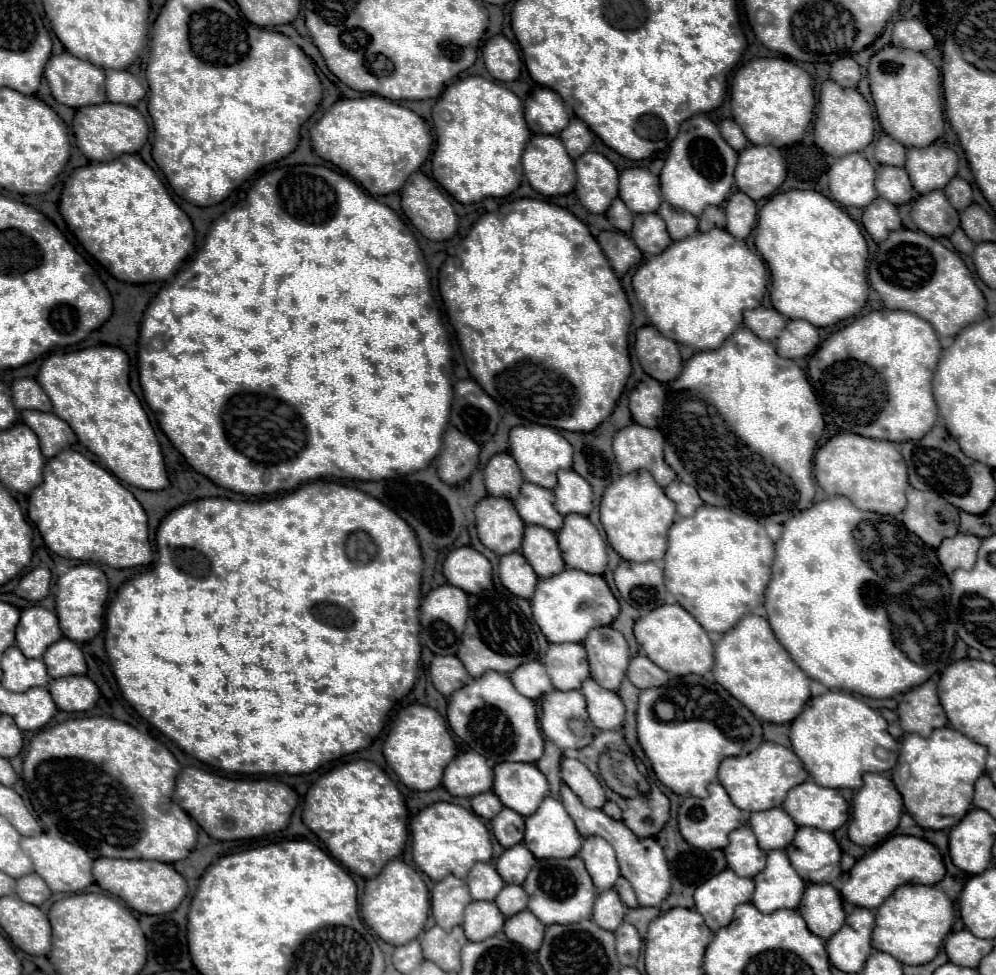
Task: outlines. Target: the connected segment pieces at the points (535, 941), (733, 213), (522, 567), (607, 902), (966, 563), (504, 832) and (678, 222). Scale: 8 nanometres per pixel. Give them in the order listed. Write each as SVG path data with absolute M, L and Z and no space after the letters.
M528 910L518 912L516 916L508 918L504 924L504 934L512 942L516 942L522 948L532 950L532 952L536 952L540 948L544 930L546 930L546 926L536 916L532 916L532 912L528 912Z
M734 192L726 202L726 230L736 236L738 240L744 240L754 224L756 224L756 204L750 196L744 192Z
M512 552L512 554L504 554L500 558L500 568L498 568L500 580L502 584L520 598L530 598L536 584L538 584L538 576L536 572L532 572L532 566L528 564L528 560L524 560L524 556L520 552Z
M606 890L606 892L598 894L592 920L596 920L596 924L600 924L600 928L614 932L622 924L624 914L626 914L626 906L622 904L616 890Z
M956 534L954 538L946 538L940 548L936 550L940 562L942 562L942 568L946 574L952 574L956 568L964 568L964 570L970 570L974 564L976 564L976 552L980 548L980 538L978 536L972 536L972 534Z
M502 808L502 812L492 820L492 830L504 848L516 846L524 838L524 818L510 808Z
M662 202L660 204L658 214L666 222L668 234L670 234L670 238L674 242L676 240L684 240L684 238L692 236L698 230L698 218L696 216L692 216L690 212L672 208L672 204L668 204L668 202Z

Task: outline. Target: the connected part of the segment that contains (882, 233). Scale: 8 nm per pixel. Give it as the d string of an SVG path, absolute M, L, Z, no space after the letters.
M876 198L870 206L866 206L864 216L862 216L862 224L876 242L886 240L888 232L898 230L902 226L900 216L898 216L898 208L884 198Z

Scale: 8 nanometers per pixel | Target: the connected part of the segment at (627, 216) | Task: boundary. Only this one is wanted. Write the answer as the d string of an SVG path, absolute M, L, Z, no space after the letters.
M616 198L616 200L612 202L612 208L606 212L606 216L608 216L610 224L612 224L616 230L626 232L626 234L630 232L634 214L632 214L632 212L626 208L626 204L624 204L620 198Z

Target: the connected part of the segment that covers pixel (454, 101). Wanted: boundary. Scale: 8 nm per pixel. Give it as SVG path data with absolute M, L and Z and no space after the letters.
M468 76L452 82L433 109L436 150L432 174L438 184L462 204L482 198L512 194L522 180L522 152L530 140L520 98L506 86L482 76Z

